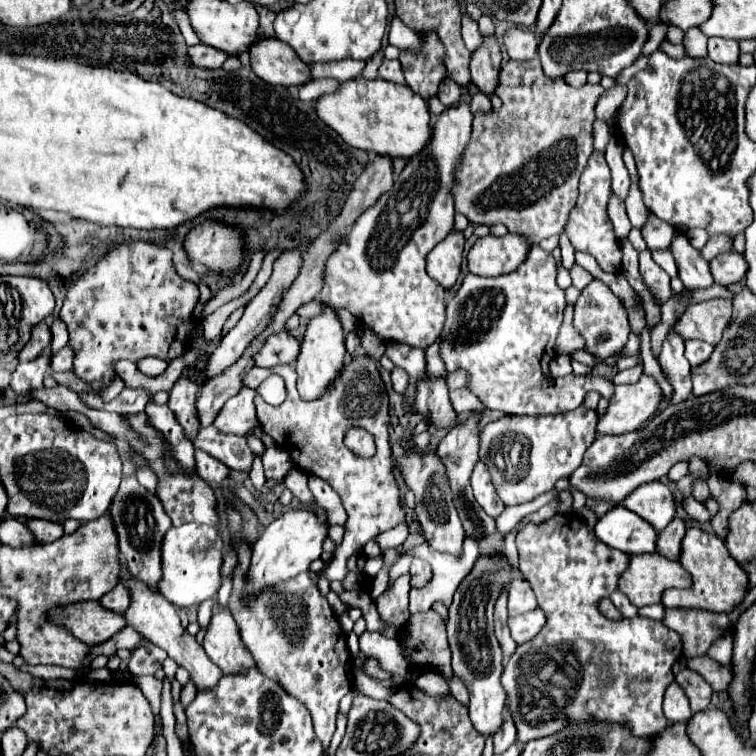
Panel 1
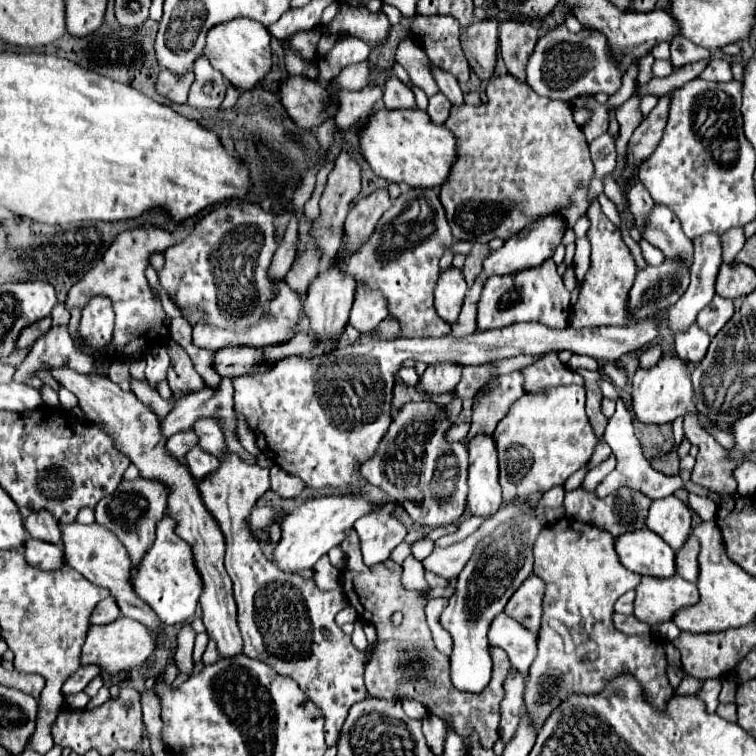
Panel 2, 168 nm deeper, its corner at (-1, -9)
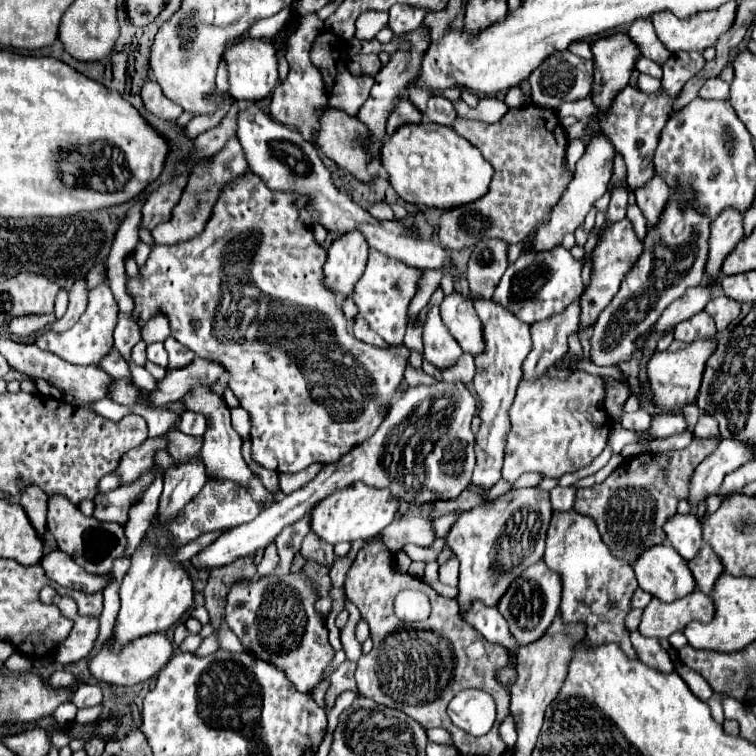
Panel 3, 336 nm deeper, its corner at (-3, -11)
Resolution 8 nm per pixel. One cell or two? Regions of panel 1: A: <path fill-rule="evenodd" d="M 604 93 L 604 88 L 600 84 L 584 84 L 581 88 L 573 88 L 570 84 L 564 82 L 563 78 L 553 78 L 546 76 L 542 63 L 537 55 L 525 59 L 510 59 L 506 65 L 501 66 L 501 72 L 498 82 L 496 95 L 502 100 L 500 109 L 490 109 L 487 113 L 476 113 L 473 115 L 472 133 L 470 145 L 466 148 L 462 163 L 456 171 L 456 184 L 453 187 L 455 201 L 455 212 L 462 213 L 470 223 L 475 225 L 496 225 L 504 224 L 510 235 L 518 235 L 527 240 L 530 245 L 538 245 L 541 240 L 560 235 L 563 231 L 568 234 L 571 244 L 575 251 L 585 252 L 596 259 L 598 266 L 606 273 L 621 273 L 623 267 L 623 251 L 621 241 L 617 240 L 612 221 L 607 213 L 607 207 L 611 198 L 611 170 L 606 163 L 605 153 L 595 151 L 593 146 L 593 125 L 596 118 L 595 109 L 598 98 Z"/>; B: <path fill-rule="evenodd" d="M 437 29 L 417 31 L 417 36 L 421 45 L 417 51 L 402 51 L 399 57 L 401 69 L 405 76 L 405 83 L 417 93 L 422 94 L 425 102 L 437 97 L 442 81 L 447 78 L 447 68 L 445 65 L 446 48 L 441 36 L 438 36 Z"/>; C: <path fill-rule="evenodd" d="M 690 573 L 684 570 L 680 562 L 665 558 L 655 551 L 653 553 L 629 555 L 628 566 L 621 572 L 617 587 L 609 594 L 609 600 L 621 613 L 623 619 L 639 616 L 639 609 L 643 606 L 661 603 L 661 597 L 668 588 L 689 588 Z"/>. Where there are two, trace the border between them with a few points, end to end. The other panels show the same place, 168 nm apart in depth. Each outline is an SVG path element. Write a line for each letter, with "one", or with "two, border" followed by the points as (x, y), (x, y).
A: two, border (594, 151), (590, 154), (580, 174), (577, 198), (566, 216), (564, 230)
B: one
C: two, border (615, 588), (627, 598), (638, 609)

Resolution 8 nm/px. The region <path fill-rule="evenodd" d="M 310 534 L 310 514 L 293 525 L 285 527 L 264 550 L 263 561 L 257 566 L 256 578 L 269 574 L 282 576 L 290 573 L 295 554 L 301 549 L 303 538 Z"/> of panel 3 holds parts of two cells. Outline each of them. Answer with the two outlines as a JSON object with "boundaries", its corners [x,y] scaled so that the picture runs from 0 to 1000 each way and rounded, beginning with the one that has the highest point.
{"boundaries":[[[[410,680],[388,694],[377,697],[364,712],[362,720],[370,741],[364,759],[373,762],[384,758],[390,733],[398,726],[401,712],[410,706]]],[[[357,718],[354,725],[349,726],[348,742],[345,742],[340,749],[339,765],[345,762],[362,759],[366,754],[368,743],[370,737],[362,718]]]]}

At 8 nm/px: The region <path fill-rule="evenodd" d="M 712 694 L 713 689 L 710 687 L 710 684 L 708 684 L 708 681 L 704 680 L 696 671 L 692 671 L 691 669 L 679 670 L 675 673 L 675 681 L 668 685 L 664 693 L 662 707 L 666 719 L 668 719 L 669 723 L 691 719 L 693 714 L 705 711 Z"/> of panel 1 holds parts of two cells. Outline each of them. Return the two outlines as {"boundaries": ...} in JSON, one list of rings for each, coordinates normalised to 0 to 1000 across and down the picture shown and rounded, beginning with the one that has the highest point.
{"boundaries":[[[[902,885],[893,890],[893,902],[907,917],[917,944],[933,940],[940,926],[943,911],[926,892],[914,885]]],[[[893,901],[881,910],[876,935],[885,956],[911,952],[917,947],[907,917]]]]}

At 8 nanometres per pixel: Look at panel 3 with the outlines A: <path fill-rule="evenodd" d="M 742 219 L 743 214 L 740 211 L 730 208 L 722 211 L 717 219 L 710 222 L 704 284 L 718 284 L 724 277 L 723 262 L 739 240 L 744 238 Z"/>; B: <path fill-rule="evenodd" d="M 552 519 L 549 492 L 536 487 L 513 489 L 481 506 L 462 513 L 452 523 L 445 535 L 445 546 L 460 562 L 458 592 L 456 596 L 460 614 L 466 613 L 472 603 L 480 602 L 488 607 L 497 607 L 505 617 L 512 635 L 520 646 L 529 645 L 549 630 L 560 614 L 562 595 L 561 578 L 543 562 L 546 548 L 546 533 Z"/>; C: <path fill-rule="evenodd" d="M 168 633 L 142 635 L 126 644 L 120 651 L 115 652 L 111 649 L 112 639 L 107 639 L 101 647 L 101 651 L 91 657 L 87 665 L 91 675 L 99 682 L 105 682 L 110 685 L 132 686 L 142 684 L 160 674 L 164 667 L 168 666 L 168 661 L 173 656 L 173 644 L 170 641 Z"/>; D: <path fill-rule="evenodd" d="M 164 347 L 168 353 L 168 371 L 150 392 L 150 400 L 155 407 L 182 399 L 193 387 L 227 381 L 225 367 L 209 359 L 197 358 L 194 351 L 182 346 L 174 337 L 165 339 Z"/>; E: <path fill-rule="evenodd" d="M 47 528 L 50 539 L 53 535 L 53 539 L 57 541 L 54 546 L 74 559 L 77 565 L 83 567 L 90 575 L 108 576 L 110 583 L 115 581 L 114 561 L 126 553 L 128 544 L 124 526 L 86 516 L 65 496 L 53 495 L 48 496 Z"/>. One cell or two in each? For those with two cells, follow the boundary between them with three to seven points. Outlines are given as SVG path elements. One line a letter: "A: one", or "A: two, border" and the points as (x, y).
A: one
B: two, border (542, 560), (527, 566), (517, 576), (501, 596), (497, 606)
C: one
D: two, border (196, 358), (185, 366), (168, 370)
E: one

